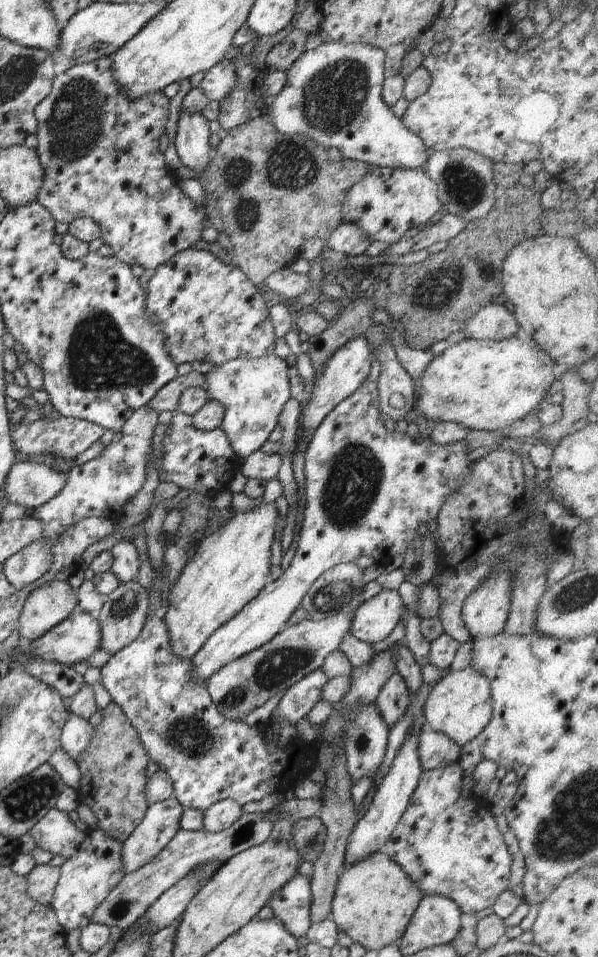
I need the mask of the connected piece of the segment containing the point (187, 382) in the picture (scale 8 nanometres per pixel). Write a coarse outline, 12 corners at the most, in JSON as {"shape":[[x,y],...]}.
{"shape":[[194,370],[168,382],[147,406],[156,412],[176,412],[182,392],[206,386]]}

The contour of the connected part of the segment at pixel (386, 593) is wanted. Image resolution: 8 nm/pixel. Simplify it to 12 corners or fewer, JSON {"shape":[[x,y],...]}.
{"shape":[[383,589],[355,610],[350,633],[370,645],[402,618],[396,591]]}

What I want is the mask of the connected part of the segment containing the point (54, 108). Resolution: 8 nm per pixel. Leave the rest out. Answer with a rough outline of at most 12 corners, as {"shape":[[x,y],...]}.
{"shape":[[110,56],[36,106],[36,201],[158,269],[206,214],[159,148],[169,99]]}

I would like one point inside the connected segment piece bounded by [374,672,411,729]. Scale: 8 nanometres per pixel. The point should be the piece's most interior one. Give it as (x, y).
(393, 699)

